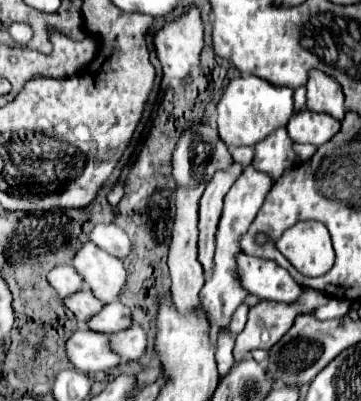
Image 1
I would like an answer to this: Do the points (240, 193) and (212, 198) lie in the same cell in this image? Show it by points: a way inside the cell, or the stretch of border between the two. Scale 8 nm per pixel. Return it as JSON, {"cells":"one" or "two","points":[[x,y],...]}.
{"cells":"two","points":[[209,278],[212,276],[214,268],[215,236],[224,208],[224,199],[231,186],[242,174],[244,167]]}

